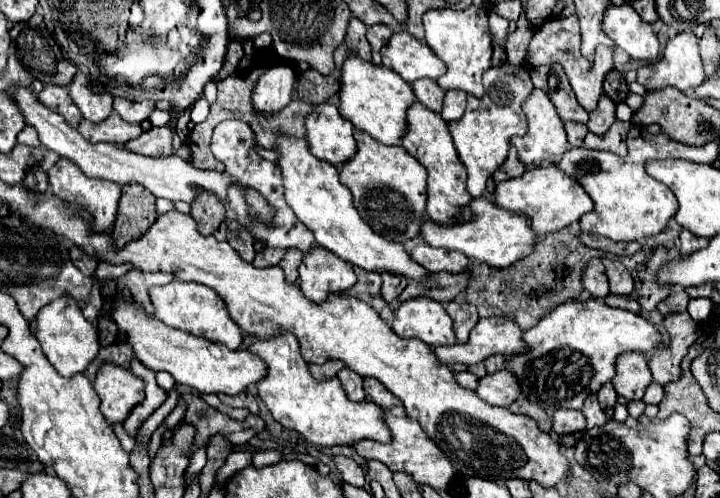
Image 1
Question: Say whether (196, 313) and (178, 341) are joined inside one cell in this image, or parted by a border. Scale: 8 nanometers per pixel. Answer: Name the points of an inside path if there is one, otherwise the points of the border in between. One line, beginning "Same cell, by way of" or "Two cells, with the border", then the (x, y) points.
Two cells, with the border (154, 317), (165, 325), (173, 327), (173, 329), (180, 329), (195, 337), (202, 337), (213, 343), (226, 345), (231, 351), (238, 351), (241, 348)

